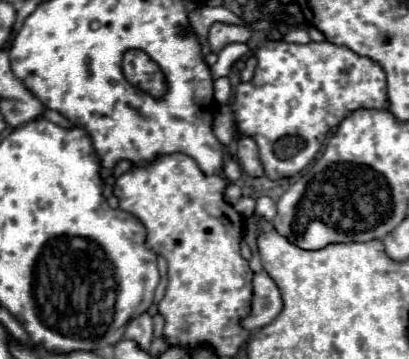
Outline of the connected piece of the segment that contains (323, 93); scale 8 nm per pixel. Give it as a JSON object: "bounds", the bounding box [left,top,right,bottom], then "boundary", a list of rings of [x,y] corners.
{"bounds":[234,41,388,179],"boundary":[[[268,41],[256,51],[256,71],[250,83],[240,83],[234,93],[234,121],[238,135],[252,137],[260,149],[260,161],[264,173],[270,179],[292,177],[300,173],[320,151],[330,129],[356,109],[388,109],[386,73],[372,59],[360,57],[346,47],[334,43],[308,43],[296,45],[286,41]]]}

